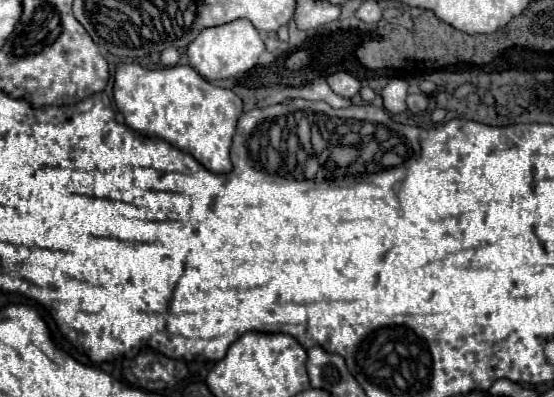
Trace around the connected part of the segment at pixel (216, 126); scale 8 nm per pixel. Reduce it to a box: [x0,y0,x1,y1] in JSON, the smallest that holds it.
[113,62,243,174]

